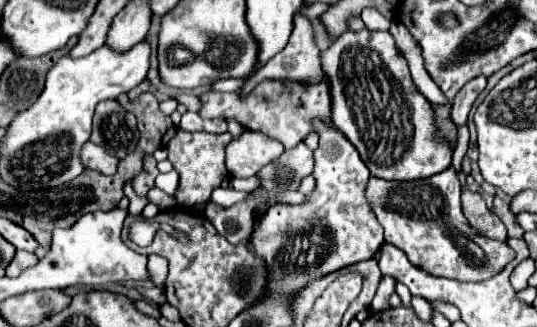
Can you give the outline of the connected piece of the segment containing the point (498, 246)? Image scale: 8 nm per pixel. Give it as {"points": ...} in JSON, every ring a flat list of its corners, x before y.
{"points":[[454,166,438,176,412,182,388,182,370,176,366,200,384,228,384,240,400,248,414,266,432,276,482,282,498,274,514,258,514,250,506,242,486,238,468,224,460,206,460,180]]}

